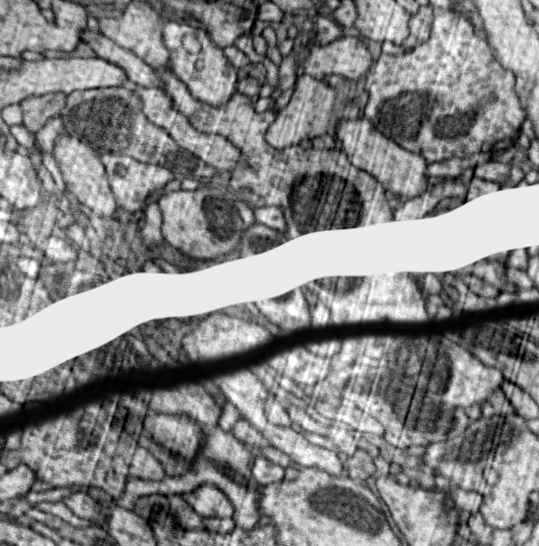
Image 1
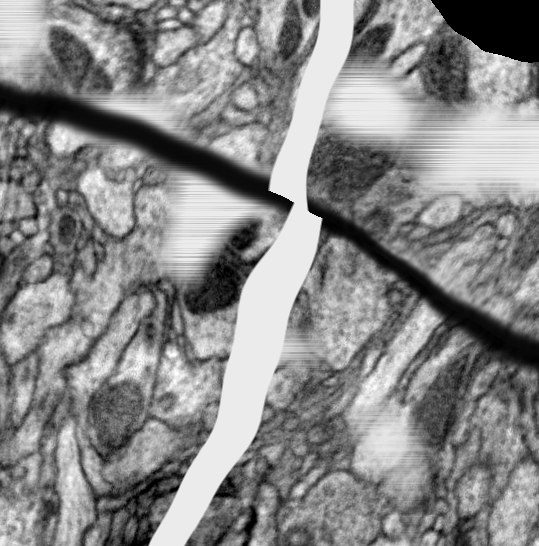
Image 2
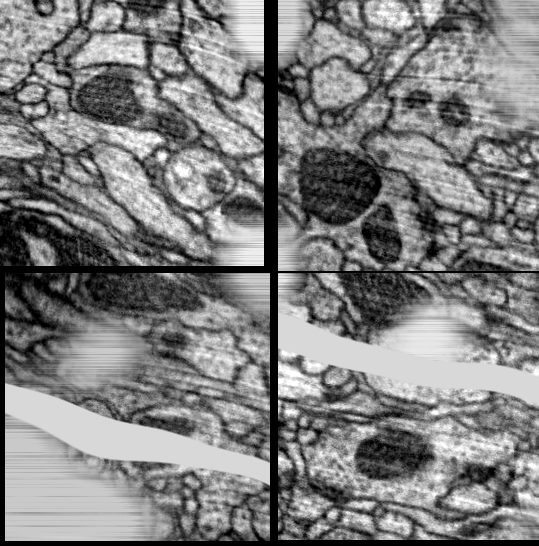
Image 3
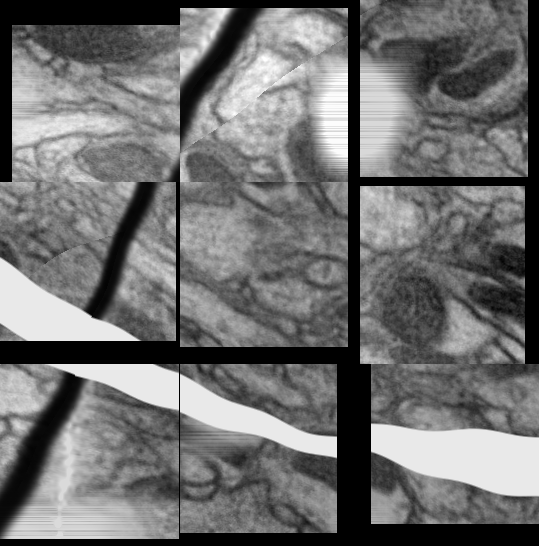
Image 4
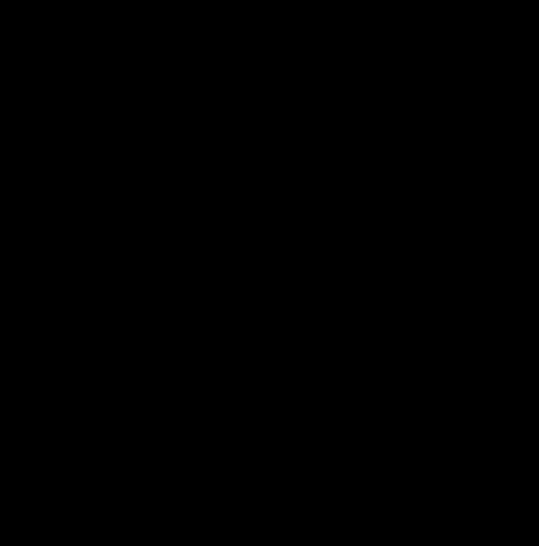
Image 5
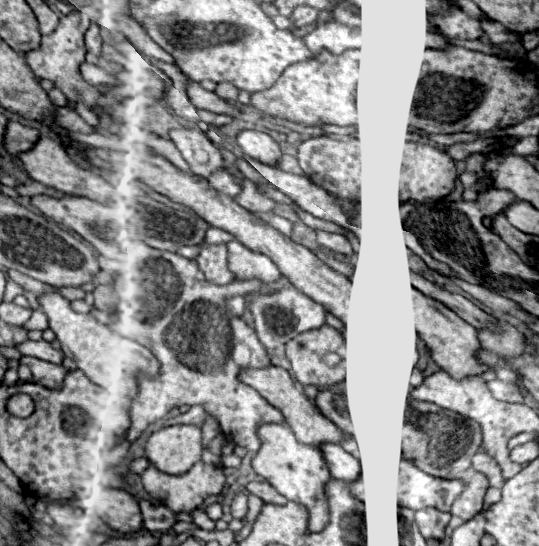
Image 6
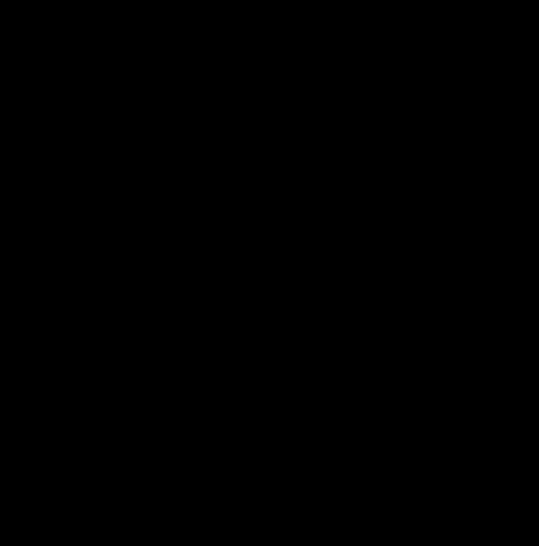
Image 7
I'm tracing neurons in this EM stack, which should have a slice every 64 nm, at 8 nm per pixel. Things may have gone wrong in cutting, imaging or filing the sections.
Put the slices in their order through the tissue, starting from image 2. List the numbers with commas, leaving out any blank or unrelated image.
2, 4, 1, 3, 6

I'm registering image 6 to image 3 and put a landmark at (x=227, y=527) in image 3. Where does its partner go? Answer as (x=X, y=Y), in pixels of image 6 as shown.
(x=59, y=17)

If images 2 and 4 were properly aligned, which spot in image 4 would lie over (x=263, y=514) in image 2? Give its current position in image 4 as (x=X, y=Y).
(x=19, y=219)

